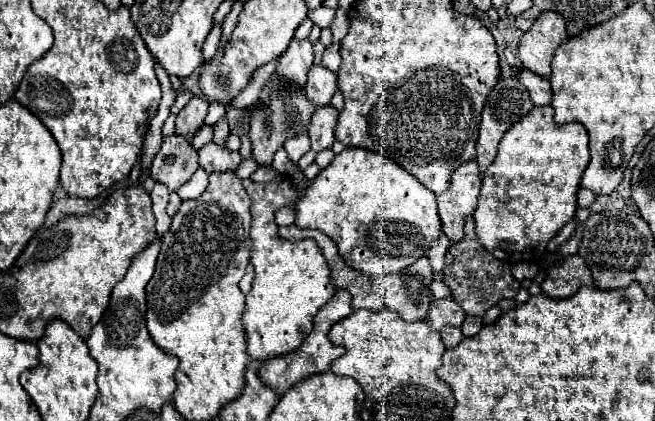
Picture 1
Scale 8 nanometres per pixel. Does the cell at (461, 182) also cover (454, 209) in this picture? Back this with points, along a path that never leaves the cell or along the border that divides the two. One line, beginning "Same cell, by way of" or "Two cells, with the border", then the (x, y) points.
Same cell, by way of (465, 200)

